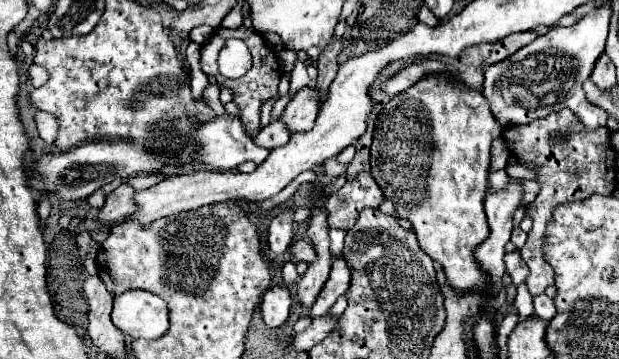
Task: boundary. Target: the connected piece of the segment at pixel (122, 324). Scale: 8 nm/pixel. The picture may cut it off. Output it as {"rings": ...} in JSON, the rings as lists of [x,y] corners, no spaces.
{"rings":[[[127,290],[113,302],[111,320],[129,338],[159,338],[169,326],[167,302],[149,290]]]}

